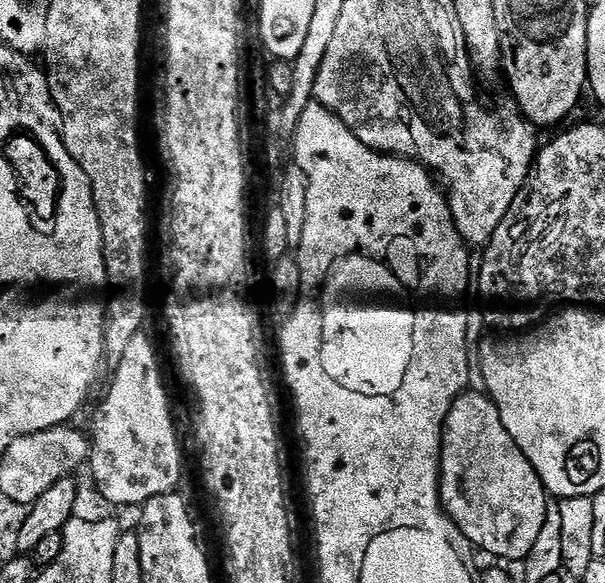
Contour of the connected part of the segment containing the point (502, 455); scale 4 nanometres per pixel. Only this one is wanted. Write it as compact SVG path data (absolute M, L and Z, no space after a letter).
M465 391L453 402L444 423L444 448L440 452L440 501L469 545L473 549L481 548L492 556L501 556L504 560L523 561L542 531L542 522L546 522L549 499L550 493L538 478L534 466L530 466L526 454L518 450L518 442L514 442L506 426L502 426L498 406L494 406L491 398L483 392Z

